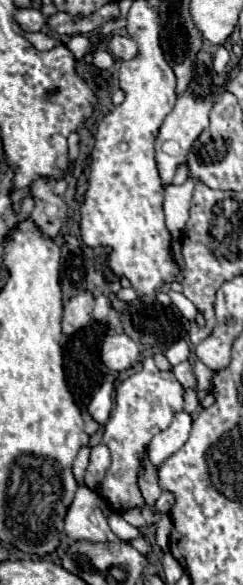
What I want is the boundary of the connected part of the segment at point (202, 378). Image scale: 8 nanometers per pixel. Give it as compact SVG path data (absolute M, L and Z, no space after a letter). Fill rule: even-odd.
M195 359L193 363L193 369L195 369L195 375L197 375L197 387L199 387L199 399L203 399L209 391L211 391L211 379L213 379L213 371L201 363L199 359Z

